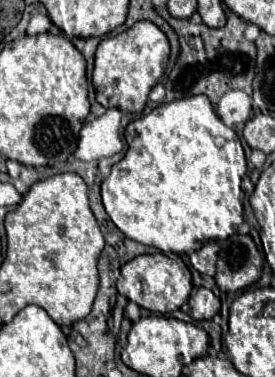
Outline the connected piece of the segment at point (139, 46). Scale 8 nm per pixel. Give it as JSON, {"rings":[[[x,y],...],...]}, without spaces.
{"rings":[[[139,20],[121,34],[107,36],[99,42],[95,52],[93,86],[97,92],[97,102],[105,108],[119,108],[123,112],[141,112],[151,88],[163,76],[169,62],[169,40],[163,30],[159,30],[149,20]]]}

